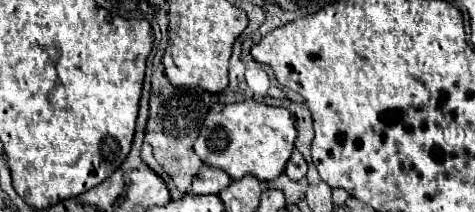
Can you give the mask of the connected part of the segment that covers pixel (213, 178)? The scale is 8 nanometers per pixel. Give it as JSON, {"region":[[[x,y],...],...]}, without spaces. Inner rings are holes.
{"region":[[[204,165],[204,167],[198,171],[198,175],[194,177],[194,181],[192,181],[192,193],[196,193],[196,195],[220,193],[224,187],[228,187],[228,183],[230,183],[228,173]]]}

